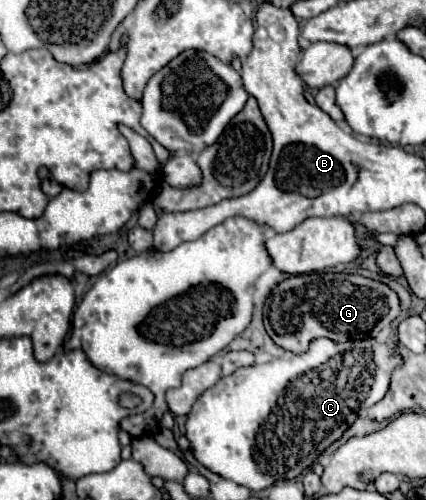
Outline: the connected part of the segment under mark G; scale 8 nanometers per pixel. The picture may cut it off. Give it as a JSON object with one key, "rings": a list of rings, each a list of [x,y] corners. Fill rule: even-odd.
{"rings":[[[310,273],[310,275],[294,275],[286,281],[278,283],[270,293],[264,305],[264,323],[266,331],[276,345],[292,353],[306,353],[308,345],[314,339],[326,337],[334,343],[346,343],[346,339],[370,339],[378,337],[384,327],[388,327],[400,315],[400,301],[394,289],[390,289],[382,281],[366,279],[362,275],[346,275],[346,273]]]}

